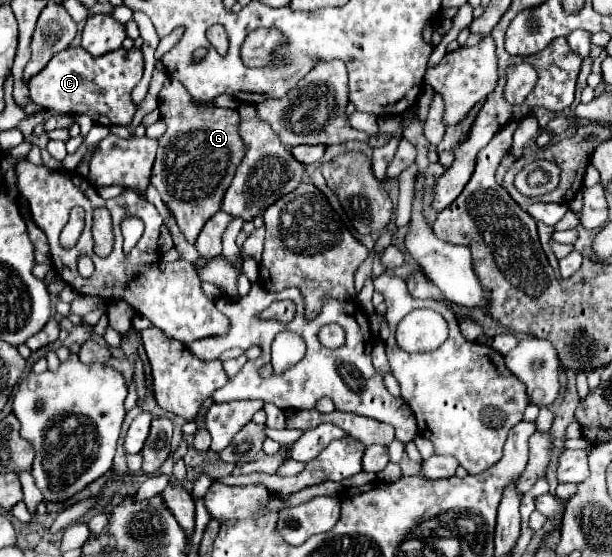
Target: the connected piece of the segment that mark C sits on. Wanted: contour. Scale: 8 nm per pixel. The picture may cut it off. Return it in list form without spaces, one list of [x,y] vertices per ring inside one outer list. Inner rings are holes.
[[[67,48],[53,56],[53,60],[29,80],[29,94],[35,104],[45,110],[57,110],[65,114],[89,114],[95,124],[101,126],[127,126],[135,114],[131,90],[143,78],[143,56],[139,48],[119,48],[115,52],[93,58],[83,50]]]

